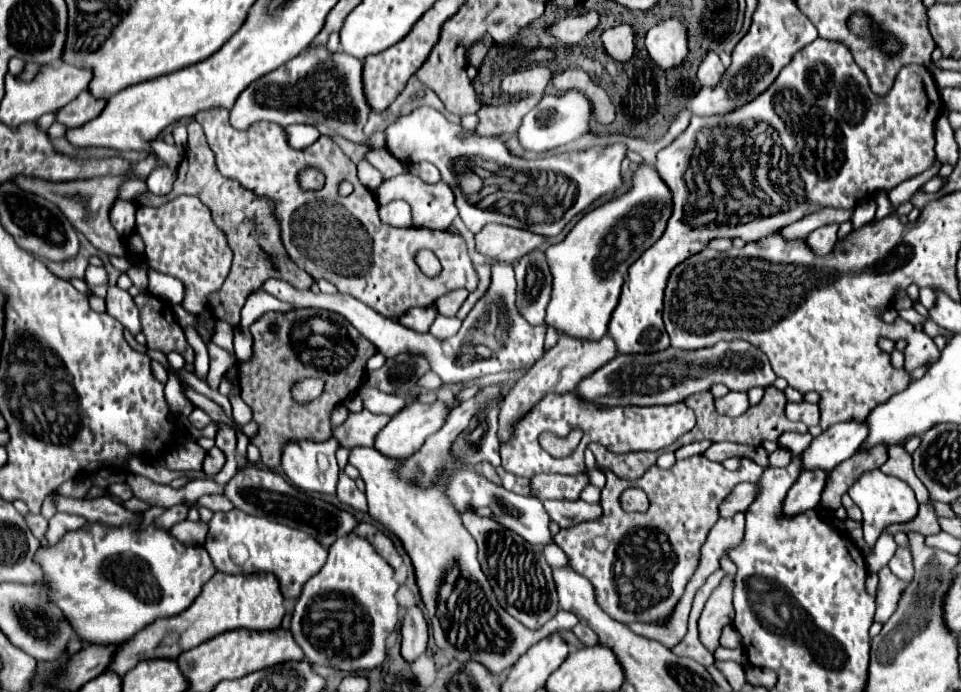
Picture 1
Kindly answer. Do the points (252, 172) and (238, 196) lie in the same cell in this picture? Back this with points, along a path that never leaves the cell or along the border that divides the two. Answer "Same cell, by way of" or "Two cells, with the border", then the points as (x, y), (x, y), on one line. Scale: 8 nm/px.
Two cells, with the border (215, 158), (216, 167), (224, 177), (238, 181), (244, 189), (251, 191), (256, 197), (269, 200), (273, 206), (274, 215)

